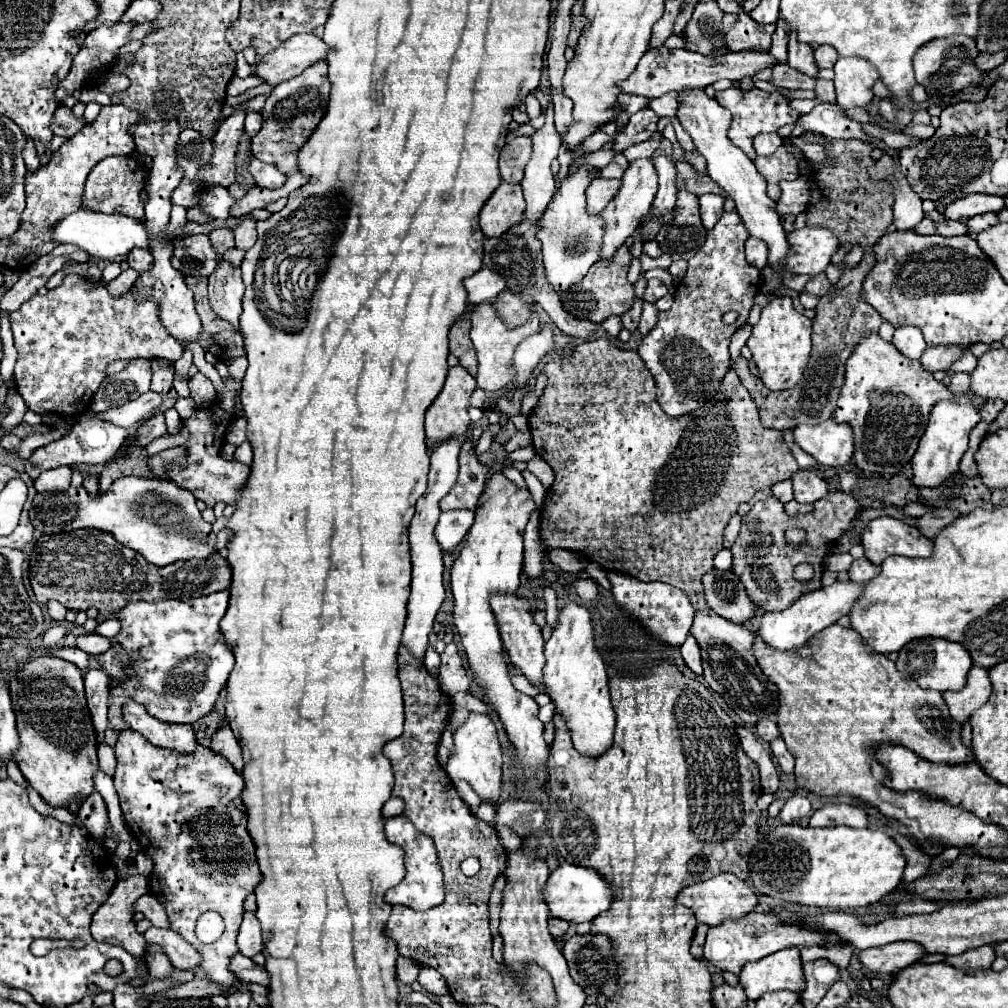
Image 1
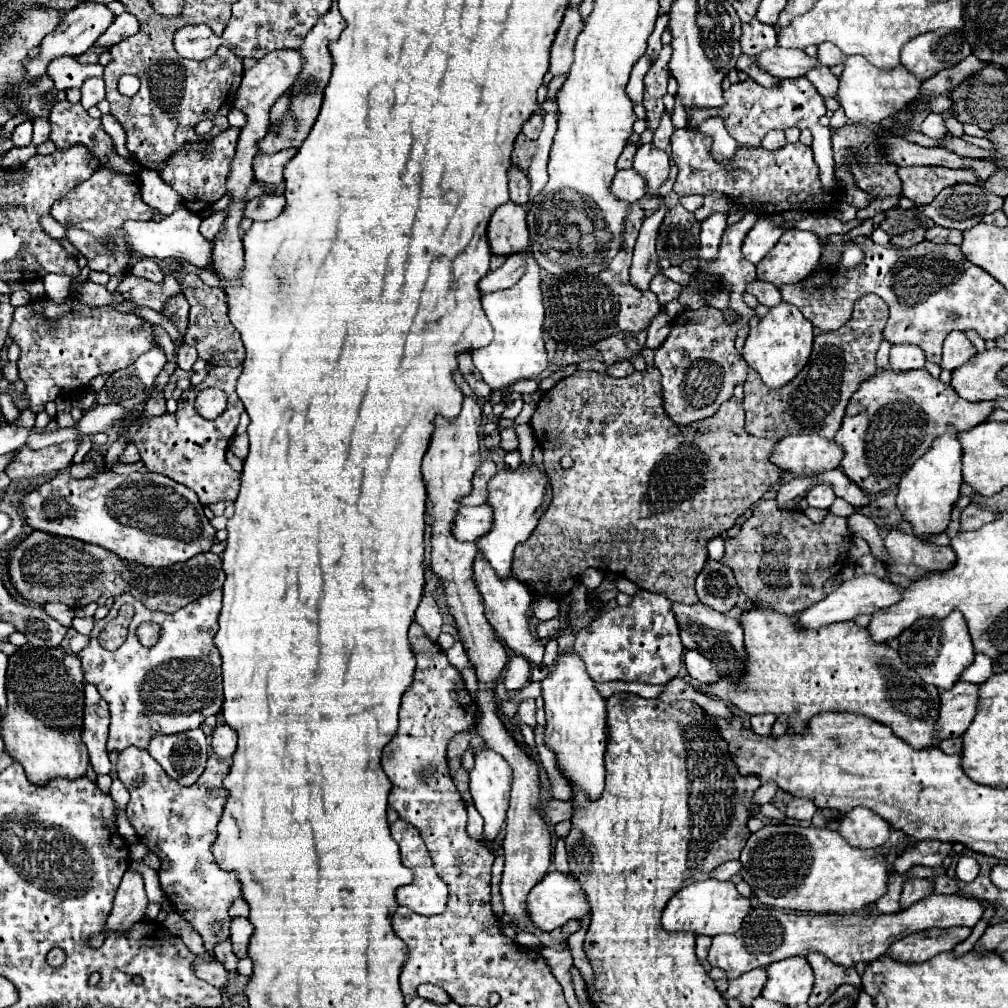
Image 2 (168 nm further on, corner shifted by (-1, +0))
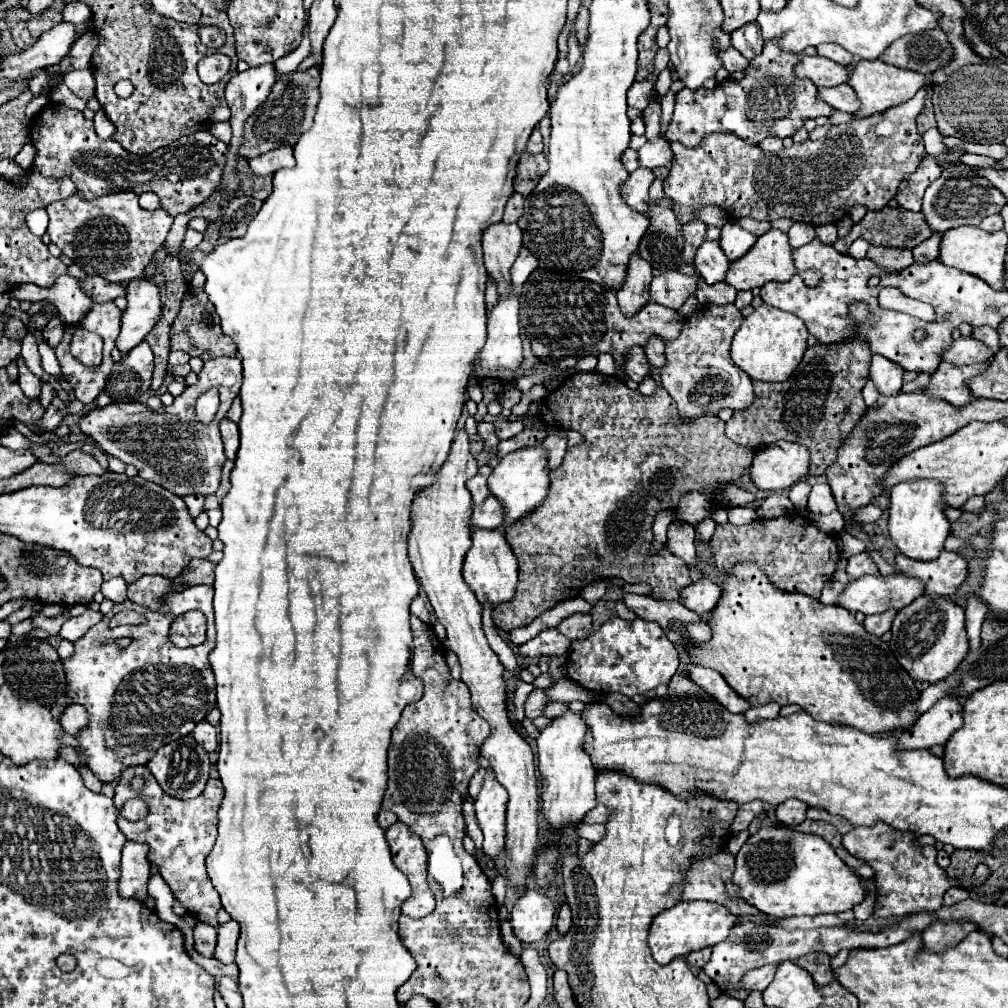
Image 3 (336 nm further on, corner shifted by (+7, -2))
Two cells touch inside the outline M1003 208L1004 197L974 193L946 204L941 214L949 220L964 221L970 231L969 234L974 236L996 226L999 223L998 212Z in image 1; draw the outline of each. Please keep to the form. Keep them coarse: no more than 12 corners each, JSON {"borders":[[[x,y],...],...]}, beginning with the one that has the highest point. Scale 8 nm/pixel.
{"borders":[[[974,193],[945,205],[941,212],[953,221],[969,221],[1005,208],[1002,196]],[[998,213],[978,214],[965,222],[970,235],[999,223]]]}

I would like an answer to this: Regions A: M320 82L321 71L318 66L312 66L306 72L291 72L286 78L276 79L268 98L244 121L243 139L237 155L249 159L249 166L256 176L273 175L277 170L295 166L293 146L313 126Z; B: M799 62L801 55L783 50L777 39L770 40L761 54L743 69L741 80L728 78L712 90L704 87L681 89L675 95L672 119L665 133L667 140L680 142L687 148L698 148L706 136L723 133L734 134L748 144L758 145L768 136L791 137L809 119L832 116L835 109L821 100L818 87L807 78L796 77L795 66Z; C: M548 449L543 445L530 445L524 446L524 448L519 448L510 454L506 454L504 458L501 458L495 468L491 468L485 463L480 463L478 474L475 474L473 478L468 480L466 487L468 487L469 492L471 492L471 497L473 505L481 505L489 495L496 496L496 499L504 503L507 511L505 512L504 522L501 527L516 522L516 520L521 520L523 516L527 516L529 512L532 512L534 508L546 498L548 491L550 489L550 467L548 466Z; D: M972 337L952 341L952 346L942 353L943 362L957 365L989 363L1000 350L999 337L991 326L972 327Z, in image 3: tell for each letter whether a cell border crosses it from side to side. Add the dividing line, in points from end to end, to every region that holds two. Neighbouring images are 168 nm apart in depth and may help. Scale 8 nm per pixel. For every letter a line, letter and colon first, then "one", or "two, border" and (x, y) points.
A: two, border (292, 147), (289, 144), (280, 145), (249, 159)
B: one
C: two, border (493, 468), (486, 480), (491, 494)
D: two, border (972, 337), (982, 341), (994, 353)

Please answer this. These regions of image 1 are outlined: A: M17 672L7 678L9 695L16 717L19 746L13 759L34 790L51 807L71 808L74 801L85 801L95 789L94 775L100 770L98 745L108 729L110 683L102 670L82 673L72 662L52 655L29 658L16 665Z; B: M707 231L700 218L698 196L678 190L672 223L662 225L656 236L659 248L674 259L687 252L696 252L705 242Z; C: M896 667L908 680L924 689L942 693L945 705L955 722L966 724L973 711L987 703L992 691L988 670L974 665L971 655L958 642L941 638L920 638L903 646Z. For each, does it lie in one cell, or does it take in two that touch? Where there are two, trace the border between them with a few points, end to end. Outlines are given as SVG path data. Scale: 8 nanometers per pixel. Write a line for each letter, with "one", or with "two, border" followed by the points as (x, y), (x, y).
A: two, border (84, 673), (83, 691), (97, 745)
B: one
C: two, border (974, 665), (968, 670), (965, 683), (960, 689), (957, 691), (948, 690), (942, 693)

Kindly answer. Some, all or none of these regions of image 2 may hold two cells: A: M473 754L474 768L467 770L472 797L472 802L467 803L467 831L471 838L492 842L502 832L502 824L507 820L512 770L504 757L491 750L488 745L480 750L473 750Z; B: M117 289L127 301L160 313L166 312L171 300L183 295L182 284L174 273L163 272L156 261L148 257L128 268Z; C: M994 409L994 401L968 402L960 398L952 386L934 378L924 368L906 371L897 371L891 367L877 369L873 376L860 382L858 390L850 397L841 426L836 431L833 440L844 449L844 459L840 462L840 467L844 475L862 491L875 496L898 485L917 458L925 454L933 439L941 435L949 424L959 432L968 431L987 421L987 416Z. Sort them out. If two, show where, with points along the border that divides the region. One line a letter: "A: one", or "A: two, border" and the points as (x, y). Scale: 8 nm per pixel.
A: two, border (472, 802), (482, 819), (482, 835), (484, 838)
B: two, border (127, 272), (156, 282), (163, 277), (164, 272)
C: one

